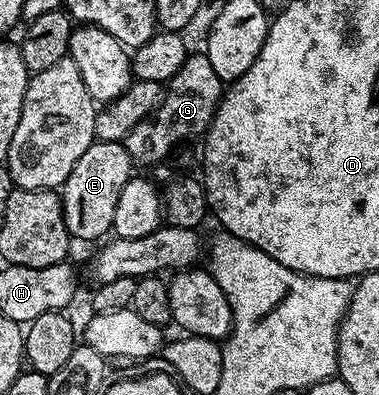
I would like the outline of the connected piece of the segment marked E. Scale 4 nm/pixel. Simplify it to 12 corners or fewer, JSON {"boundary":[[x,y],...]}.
{"boundary":[[94,141],[59,188],[74,240],[112,232],[135,168],[124,142]]}

